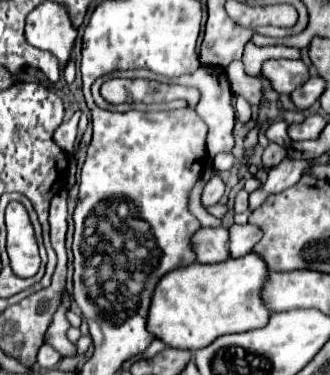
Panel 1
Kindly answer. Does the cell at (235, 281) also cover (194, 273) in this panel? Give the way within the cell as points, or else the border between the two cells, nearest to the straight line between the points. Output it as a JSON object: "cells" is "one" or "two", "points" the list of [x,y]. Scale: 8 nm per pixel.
{"cells":"one","points":[[234,280]]}

